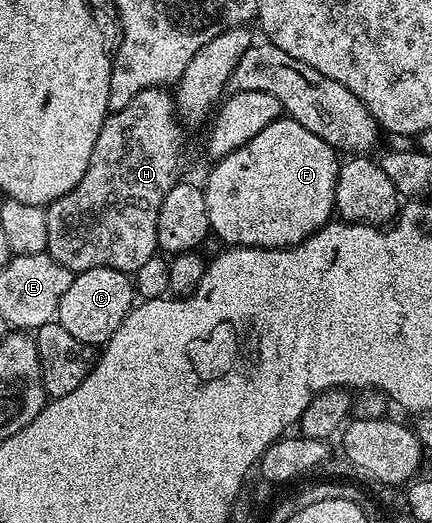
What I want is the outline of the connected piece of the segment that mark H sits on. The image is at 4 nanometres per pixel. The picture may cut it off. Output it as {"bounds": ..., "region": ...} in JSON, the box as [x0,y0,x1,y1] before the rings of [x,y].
{"bounds":[45,86,186,276],"region":[[[159,86],[138,92],[138,96],[134,96],[134,100],[130,100],[130,104],[126,104],[126,108],[111,111],[108,117],[104,119],[102,132],[98,132],[98,140],[94,143],[94,152],[90,152],[90,164],[86,164],[86,172],[82,172],[82,180],[78,180],[78,184],[74,184],[70,193],[54,200],[45,209],[46,244],[48,245],[46,253],[58,264],[62,264],[73,272],[89,270],[90,268],[114,268],[129,276],[135,275],[136,270],[142,268],[142,264],[157,257],[158,208],[162,208],[162,200],[166,200],[166,192],[170,192],[170,188],[174,188],[174,184],[181,181],[180,165],[184,162],[184,133],[186,130],[176,113],[173,95],[167,89]]]}

